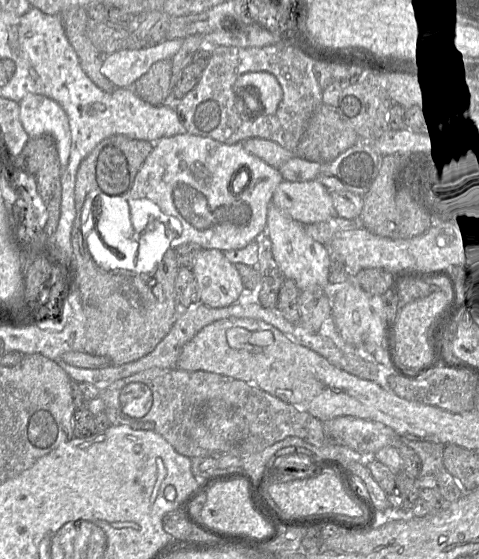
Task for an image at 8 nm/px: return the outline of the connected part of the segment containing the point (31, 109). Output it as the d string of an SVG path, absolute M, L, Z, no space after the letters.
M28 94L20 102L20 120L30 138L50 132L57 140L61 174L68 165L71 131L66 112L56 101L38 94Z

